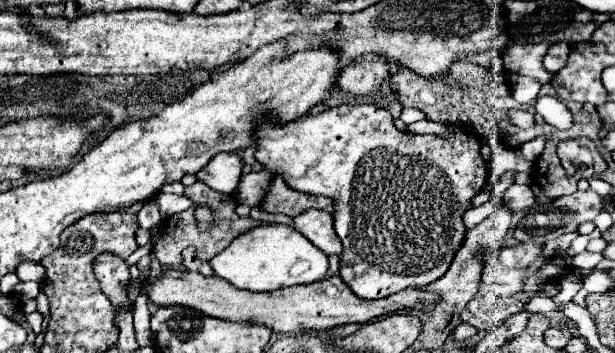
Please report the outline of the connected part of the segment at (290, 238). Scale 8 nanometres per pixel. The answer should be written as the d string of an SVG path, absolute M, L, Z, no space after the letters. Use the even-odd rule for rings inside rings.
M273 223L243 233L209 263L215 275L227 279L237 289L249 291L275 291L289 285L309 285L327 279L329 271L329 259L321 249L317 249L293 227Z

